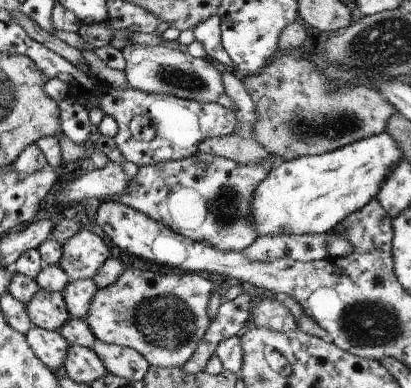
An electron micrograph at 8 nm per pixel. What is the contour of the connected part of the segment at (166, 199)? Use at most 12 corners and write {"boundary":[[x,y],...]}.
{"boundary":[[197,152],[139,167],[117,202],[191,241],[243,251],[282,159]]}

